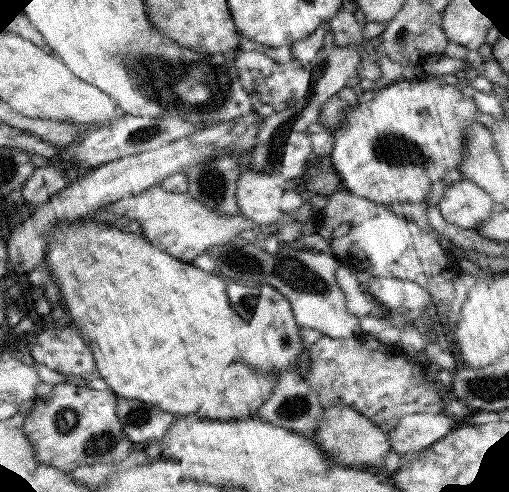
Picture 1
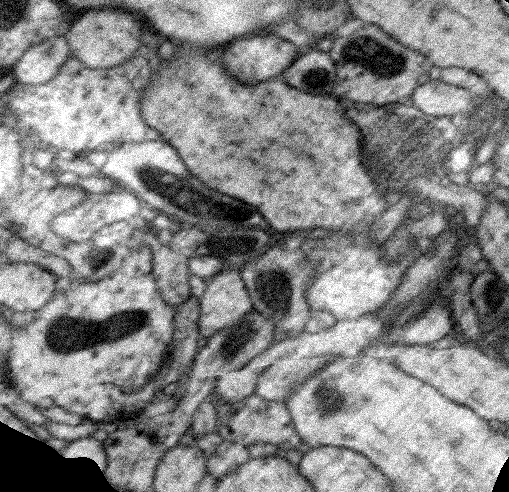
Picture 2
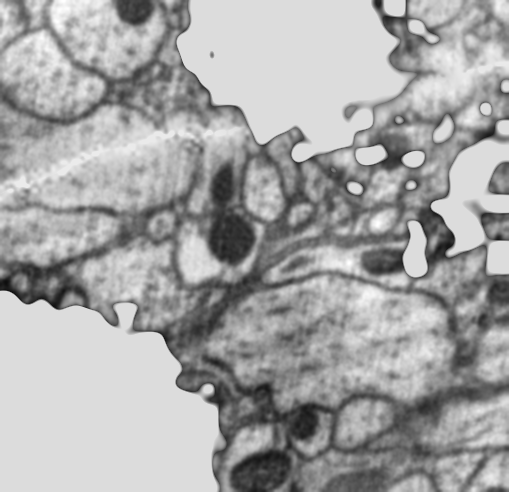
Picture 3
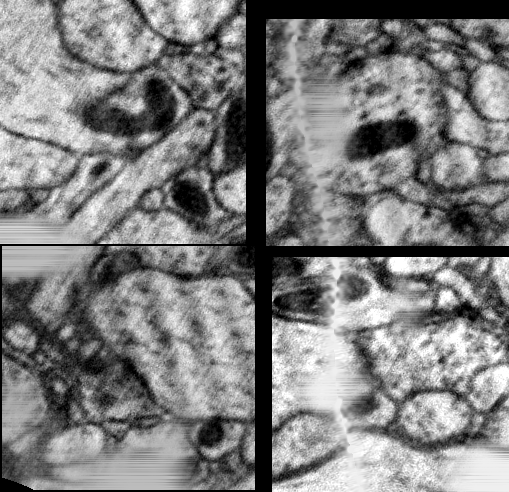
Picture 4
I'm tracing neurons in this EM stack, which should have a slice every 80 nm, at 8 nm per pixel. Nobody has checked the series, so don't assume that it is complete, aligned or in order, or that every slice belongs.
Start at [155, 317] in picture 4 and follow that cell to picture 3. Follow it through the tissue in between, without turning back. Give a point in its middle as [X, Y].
[316, 343]

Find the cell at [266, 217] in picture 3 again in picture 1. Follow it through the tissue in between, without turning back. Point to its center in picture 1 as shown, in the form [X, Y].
[266, 199]

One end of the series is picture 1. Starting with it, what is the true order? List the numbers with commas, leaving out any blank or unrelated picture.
1, 4, 2, 3

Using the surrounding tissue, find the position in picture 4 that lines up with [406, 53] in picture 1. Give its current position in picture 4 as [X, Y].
[339, 41]

